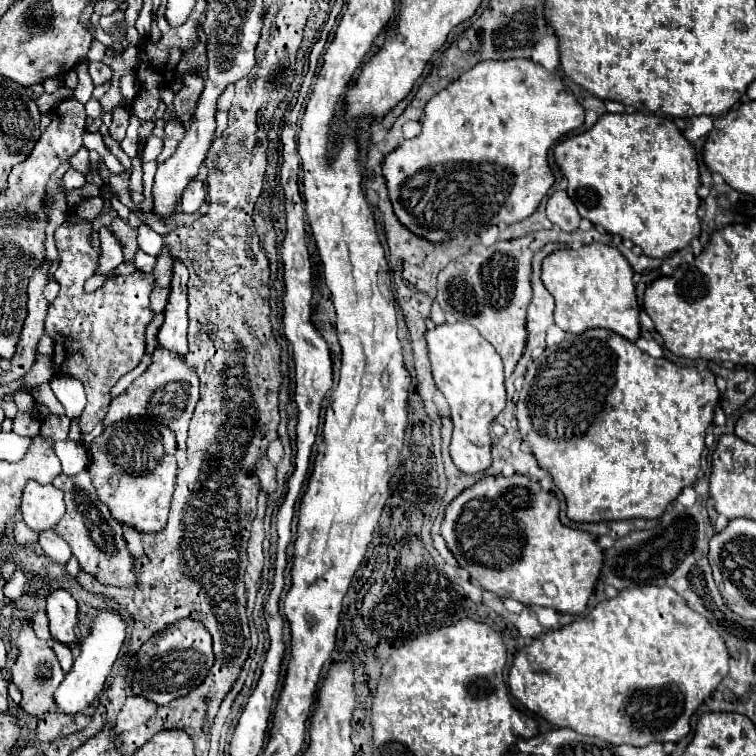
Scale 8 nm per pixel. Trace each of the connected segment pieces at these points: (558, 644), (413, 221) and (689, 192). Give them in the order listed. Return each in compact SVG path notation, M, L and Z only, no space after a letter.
M634 586L634 588L624 588L618 592L616 598L612 600L604 600L600 604L596 604L596 608L584 616L578 618L574 622L570 622L568 626L562 626L558 630L550 630L544 632L540 636L536 636L532 640L530 646L522 648L514 662L512 668L508 672L508 686L512 696L522 702L530 712L538 714L540 718L544 718L546 722L558 726L558 728L572 728L578 734L584 736L594 736L594 738L602 738L604 742L610 744L634 744L634 746L646 746L650 742L680 742L686 734L688 734L688 718L696 712L696 708L704 702L704 698L708 698L716 686L722 682L722 678L728 674L728 650L724 646L724 640L720 638L720 634L706 622L704 616L696 614L694 610L688 610L688 606L684 606L684 600L668 586Z
M504 60L504 62L480 62L476 64L472 70L468 70L468 74L462 74L456 82L452 82L448 88L444 88L442 92L438 92L424 108L424 120L422 120L422 132L412 138L406 140L402 146L398 146L396 150L392 150L390 154L384 156L384 180L388 186L388 196L394 208L396 218L400 220L400 224L404 228L408 228L412 234L416 234L418 238L424 238L432 244L438 242L450 242L456 236L462 236L462 232L474 232L476 228L480 228L480 224L484 228L488 226L496 226L496 224L516 224L524 218L528 218L540 204L540 200L546 196L546 192L550 190L550 186L554 184L554 176L550 172L548 166L548 150L568 132L576 130L578 126L582 126L584 122L584 110L582 106L576 102L576 98L572 94L564 94L564 84L562 80L554 78L544 66L532 62L532 60Z
M644 112L602 114L590 130L558 142L554 146L554 162L568 180L566 192L576 204L578 214L594 226L602 226L606 232L640 246L648 258L666 258L686 248L700 234L696 214L700 206L696 194L700 186L696 152L670 118Z

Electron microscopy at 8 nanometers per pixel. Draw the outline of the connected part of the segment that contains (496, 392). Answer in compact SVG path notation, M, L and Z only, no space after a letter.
M438 324L424 336L436 388L448 400L450 416L454 422L450 458L464 474L482 472L492 462L490 422L500 414L506 404L504 370L500 356L496 354L496 350L492 350L492 344L484 342L474 326L468 324Z

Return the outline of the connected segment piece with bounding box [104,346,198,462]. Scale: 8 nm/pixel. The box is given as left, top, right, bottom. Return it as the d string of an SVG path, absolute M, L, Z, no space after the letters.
M156 346L154 354L152 354L152 364L148 366L148 370L142 376L138 376L128 386L128 390L124 394L120 394L118 398L112 400L110 410L104 418L104 426L114 424L124 418L132 418L132 416L156 418L158 422L162 422L164 426L174 430L176 442L178 442L176 458L178 458L178 462L184 462L186 432L188 432L188 424L190 424L196 402L198 402L198 376L196 376L196 372L184 362L184 358L178 352Z

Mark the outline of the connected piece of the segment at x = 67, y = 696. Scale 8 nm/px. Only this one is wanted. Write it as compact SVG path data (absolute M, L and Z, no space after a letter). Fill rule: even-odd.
M98 610L98 614L92 620L90 634L78 646L72 670L66 674L64 682L60 684L60 690L56 690L58 710L68 712L68 714L78 714L78 712L84 712L92 704L92 700L102 692L104 682L112 670L112 664L116 662L120 654L124 640L126 640L124 618L114 610Z

